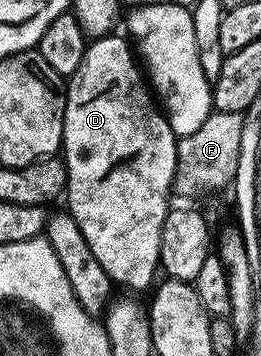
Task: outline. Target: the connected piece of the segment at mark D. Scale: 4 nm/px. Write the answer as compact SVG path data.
M109 34L93 39L84 49L83 62L80 63L78 70L70 77L66 84L66 95L64 98L64 142L62 145L62 159L65 168L68 169L68 182L66 185L68 205L66 205L66 208L74 218L78 230L82 232L82 238L86 238L86 242L90 246L94 258L98 258L99 264L102 265L102 270L106 270L106 274L112 280L113 285L120 287L121 284L124 288L150 287L149 289L151 289L153 287L152 279L155 278L156 272L158 276L158 269L160 268L162 226L164 225L164 219L168 217L170 211L167 192L171 193L173 191L176 179L176 142L178 137L172 133L172 127L168 124L167 115L161 111L157 101L154 99L153 93L146 87L146 76L142 71L141 65L134 59L133 45L127 39L124 41L122 37L116 35Z

